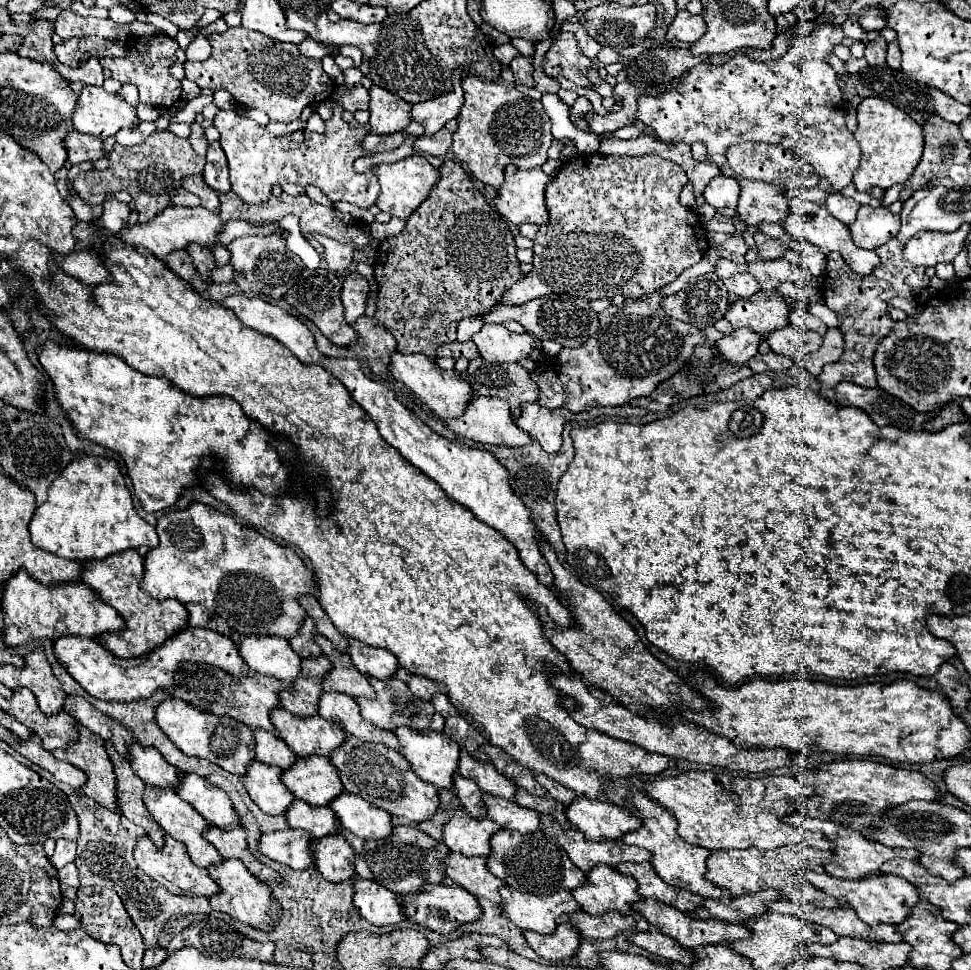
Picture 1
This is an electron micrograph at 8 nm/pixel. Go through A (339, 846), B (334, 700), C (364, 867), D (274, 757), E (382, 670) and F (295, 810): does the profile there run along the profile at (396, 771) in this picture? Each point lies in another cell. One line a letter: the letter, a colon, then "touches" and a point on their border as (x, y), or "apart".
A: apart
B: touches (374, 742)
C: touches (410, 823)
D: apart
E: apart
F: apart

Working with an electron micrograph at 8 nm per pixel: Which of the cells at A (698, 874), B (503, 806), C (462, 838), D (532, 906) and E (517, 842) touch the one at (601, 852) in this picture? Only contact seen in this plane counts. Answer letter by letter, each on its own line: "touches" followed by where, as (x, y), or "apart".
A: touches (639, 847)
B: touches (539, 822)
C: apart
D: apart
E: touches (564, 850)

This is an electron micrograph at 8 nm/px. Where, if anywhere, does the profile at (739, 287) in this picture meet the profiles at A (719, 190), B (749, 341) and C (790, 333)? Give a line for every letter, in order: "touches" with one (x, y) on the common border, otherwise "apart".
A: apart
B: apart
C: apart

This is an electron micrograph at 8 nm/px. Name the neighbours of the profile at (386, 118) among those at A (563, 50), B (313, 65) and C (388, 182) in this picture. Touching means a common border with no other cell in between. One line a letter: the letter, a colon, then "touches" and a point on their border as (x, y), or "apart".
A: apart
B: apart
C: apart

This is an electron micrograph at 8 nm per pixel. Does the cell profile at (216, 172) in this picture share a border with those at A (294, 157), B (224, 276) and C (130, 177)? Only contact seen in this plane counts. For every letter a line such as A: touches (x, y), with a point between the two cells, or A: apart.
A: touches (227, 163)
B: apart
C: touches (204, 165)

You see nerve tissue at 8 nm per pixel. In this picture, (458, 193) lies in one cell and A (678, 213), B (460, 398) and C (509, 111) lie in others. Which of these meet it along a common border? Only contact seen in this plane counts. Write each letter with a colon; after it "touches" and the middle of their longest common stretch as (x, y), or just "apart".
A: touches (509, 287)
B: touches (415, 352)
C: touches (465, 168)

